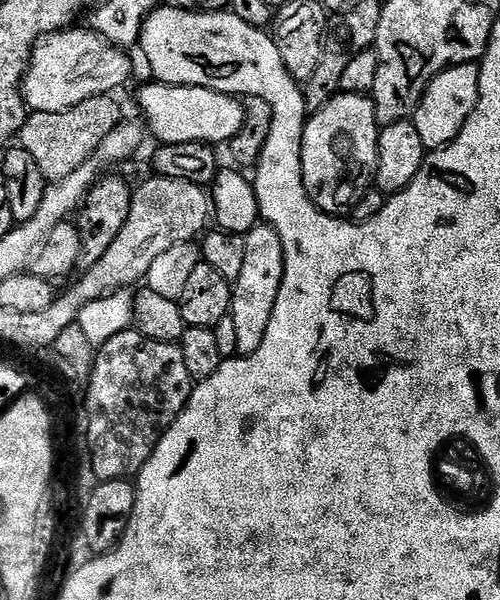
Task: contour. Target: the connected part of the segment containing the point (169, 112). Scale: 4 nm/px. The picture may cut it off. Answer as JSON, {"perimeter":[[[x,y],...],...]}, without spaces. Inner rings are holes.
{"perimeter":[[[157,80],[151,81],[151,83],[151,86],[146,86],[143,88],[142,91],[139,92],[138,106],[140,109],[142,109],[143,116],[141,115],[141,117],[144,119],[145,125],[148,127],[149,133],[151,130],[151,132],[159,138],[157,140],[159,143],[188,144],[189,142],[204,142],[207,144],[219,144],[218,142],[222,142],[222,144],[226,144],[229,143],[230,139],[236,136],[236,132],[240,132],[240,128],[244,124],[242,102],[239,101],[239,99],[235,97],[235,95],[229,92],[223,92],[221,89],[211,88],[209,86],[169,86],[167,82],[159,82]]]}

